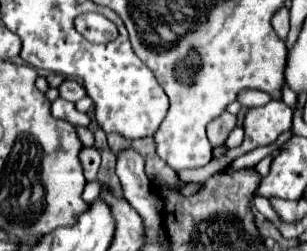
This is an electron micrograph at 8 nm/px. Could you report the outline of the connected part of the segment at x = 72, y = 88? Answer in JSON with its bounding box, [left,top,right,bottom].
[58,80,86,102]

